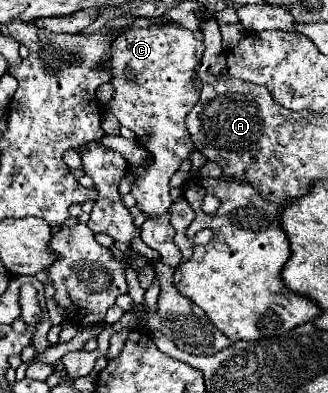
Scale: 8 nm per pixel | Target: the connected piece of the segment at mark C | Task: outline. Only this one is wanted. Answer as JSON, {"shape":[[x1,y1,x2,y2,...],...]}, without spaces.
{"shape":[[181,23,127,29,111,43,111,57,105,67,111,71,111,85,115,87,115,93,109,101,109,111,123,127,129,127,137,135,137,141,153,157,153,165,147,167,147,173,137,179,131,189,137,207,149,217,169,211,169,177,193,151,193,143,185,129,185,115,201,95,193,77,203,51,203,31,191,31]]}

